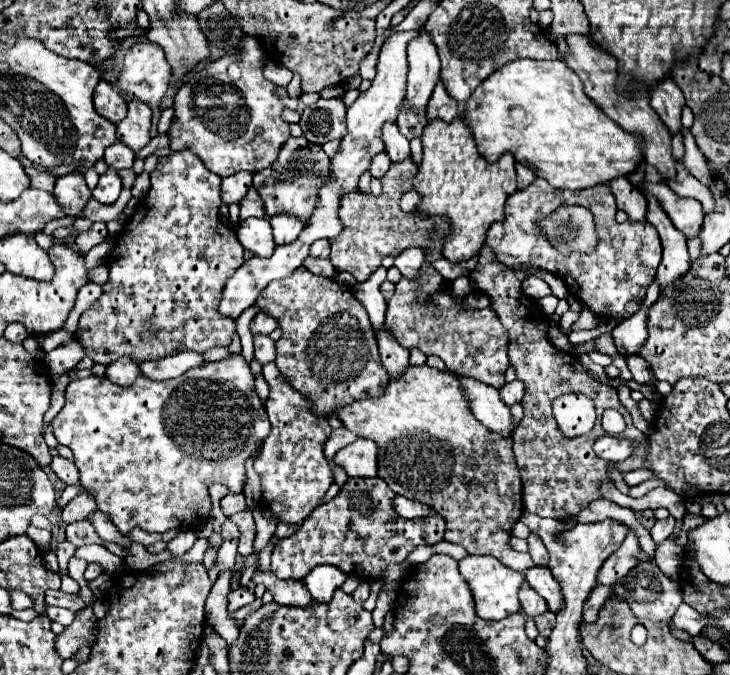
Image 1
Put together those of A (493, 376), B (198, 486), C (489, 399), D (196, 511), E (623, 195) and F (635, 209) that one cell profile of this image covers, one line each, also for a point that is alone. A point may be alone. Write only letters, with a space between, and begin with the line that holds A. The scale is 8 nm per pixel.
A
B D
C
E F

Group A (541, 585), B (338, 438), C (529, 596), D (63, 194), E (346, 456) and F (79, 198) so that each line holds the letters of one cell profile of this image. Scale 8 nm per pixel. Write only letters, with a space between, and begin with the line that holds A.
A
B
C
D F
E

